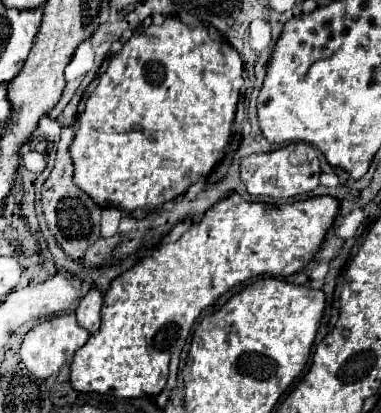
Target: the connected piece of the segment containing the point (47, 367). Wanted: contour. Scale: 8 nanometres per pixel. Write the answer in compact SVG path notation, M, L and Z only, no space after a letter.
M62 315L62 317L54 317L54 319L48 319L48 321L42 321L36 327L32 327L26 333L24 341L22 341L22 347L20 347L22 363L26 365L26 369L36 379L44 381L44 379L48 379L52 375L58 375L60 367L74 357L76 349L84 347L88 337L90 337L90 333L76 323L74 315Z

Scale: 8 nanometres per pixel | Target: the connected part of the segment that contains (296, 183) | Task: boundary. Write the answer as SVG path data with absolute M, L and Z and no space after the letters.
M292 143L272 153L250 155L240 165L240 179L252 195L270 195L270 197L294 197L308 193L318 187L320 163L316 149L306 143Z

